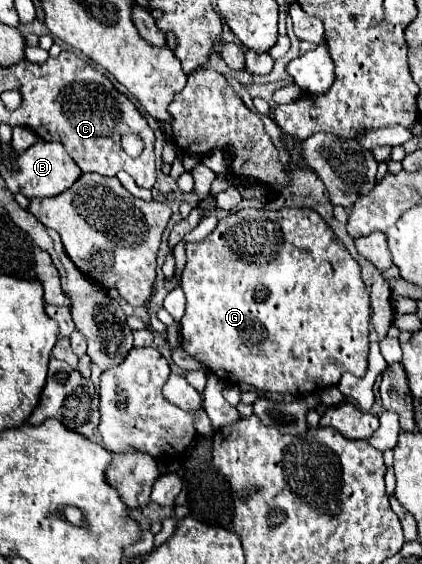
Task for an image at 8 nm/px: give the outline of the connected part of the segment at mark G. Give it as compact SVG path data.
M239 209L229 213L219 221L215 231L207 235L199 243L187 243L187 263L181 275L181 289L187 297L187 309L181 319L183 343L181 347L195 357L199 363L209 367L213 375L221 381L229 383L245 383L259 391L275 391L275 393L291 393L295 397L309 395L313 391L335 385L343 373L353 373L355 377L363 377L367 371L367 353L369 353L369 319L371 307L367 299L367 289L361 281L359 263L349 255L343 243L335 237L333 229L325 223L325 219L313 209Z

